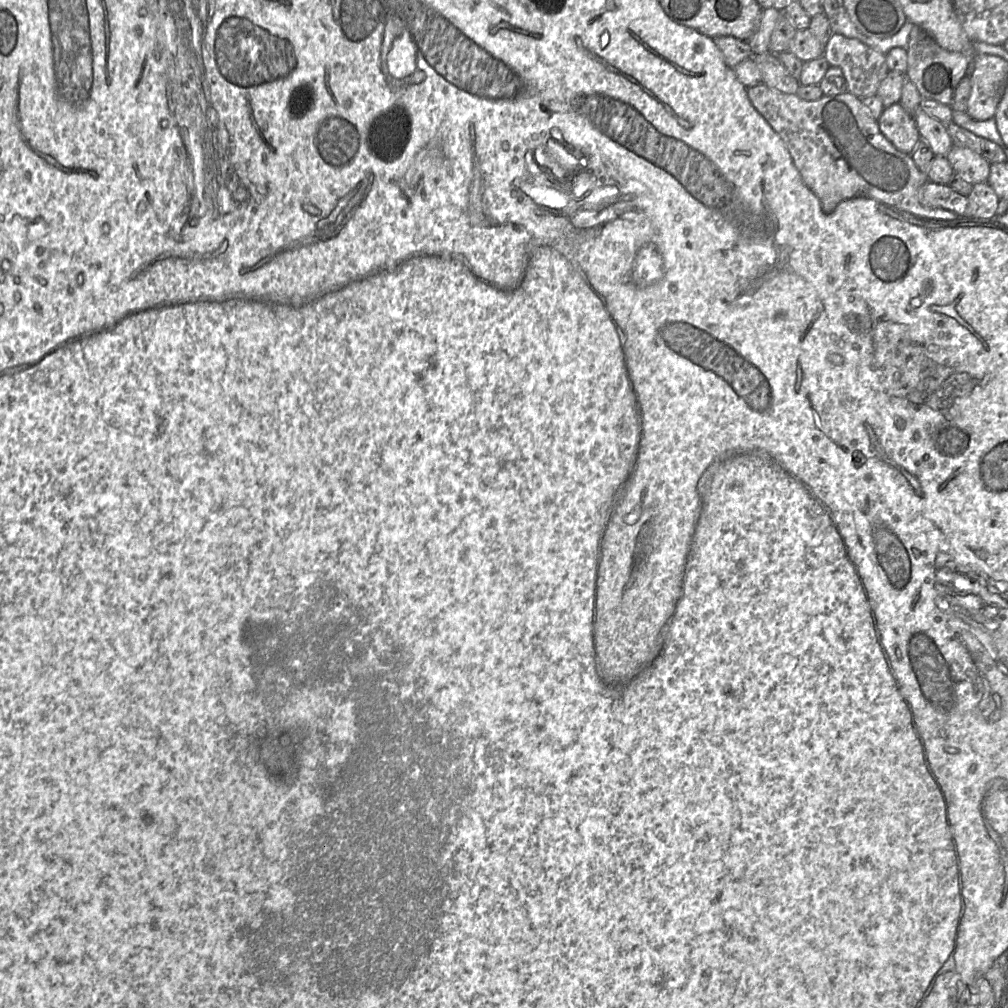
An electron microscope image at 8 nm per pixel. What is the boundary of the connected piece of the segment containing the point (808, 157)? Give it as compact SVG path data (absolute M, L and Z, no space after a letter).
M760 83L747 88L747 95L754 108L783 140L804 184L818 197L826 213L833 211L844 200L869 197L923 218L953 220L959 217L953 211L928 207L919 201L918 191L928 180L926 171L921 171L916 166L911 154L899 151L886 139L879 128L878 120L872 116L862 99L854 94L846 92L838 95L823 95L818 100L809 101L801 99L797 94L783 93Z

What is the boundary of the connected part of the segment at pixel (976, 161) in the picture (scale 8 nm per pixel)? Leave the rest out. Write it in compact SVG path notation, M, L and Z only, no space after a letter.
M953 145L945 157L955 172L965 175L973 184L987 182L990 163L978 153Z

